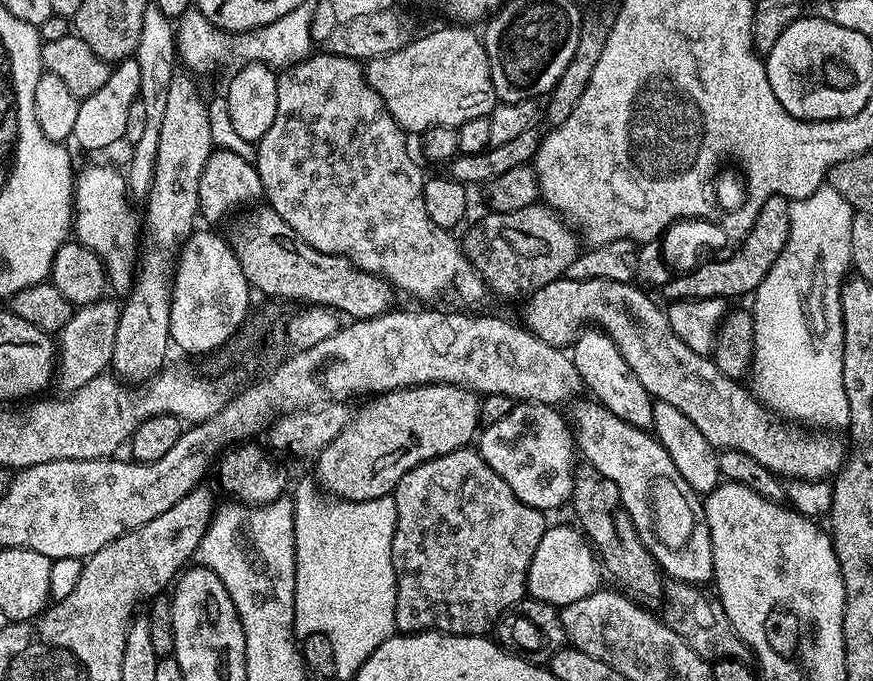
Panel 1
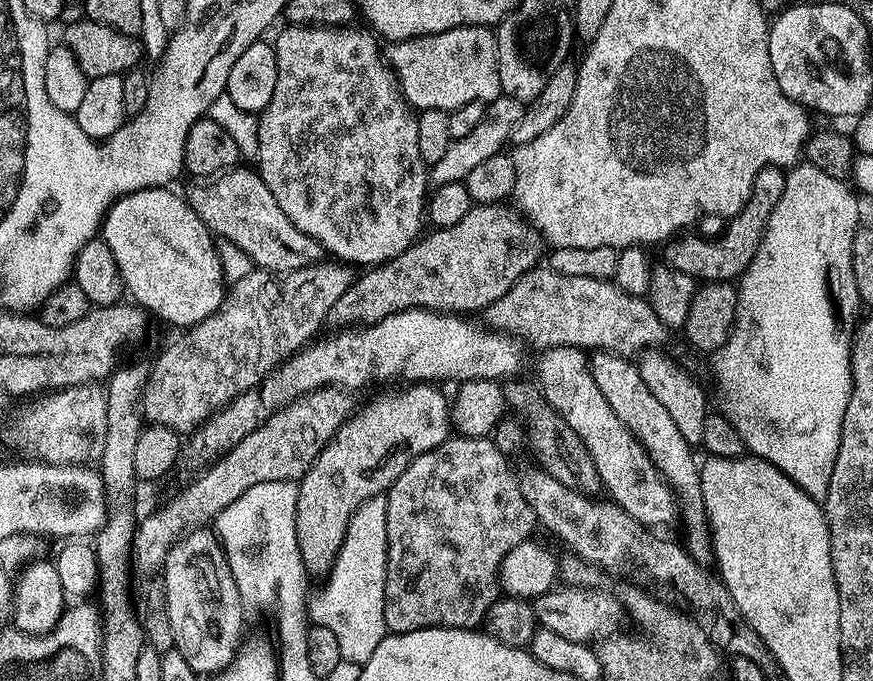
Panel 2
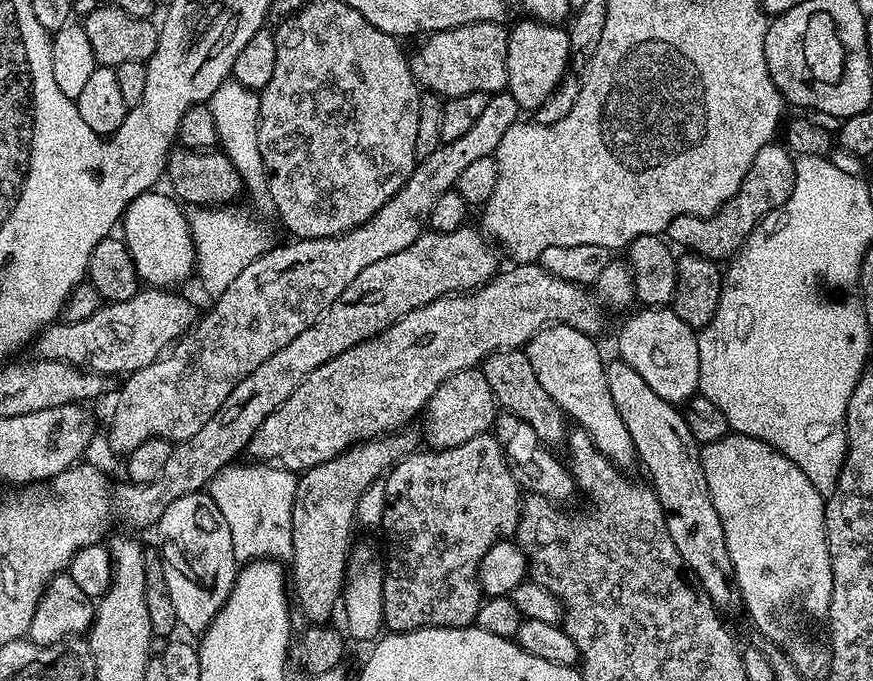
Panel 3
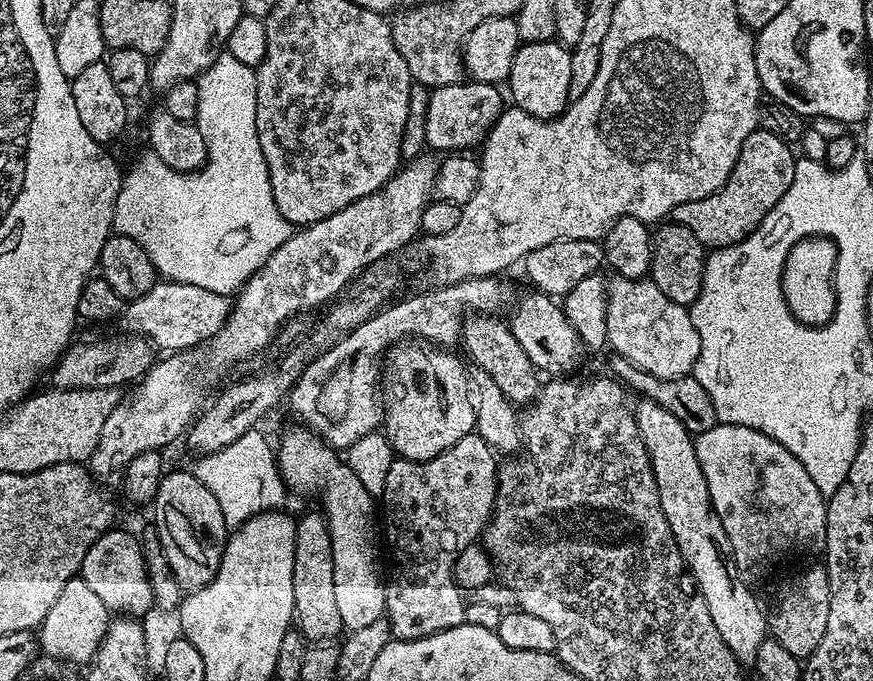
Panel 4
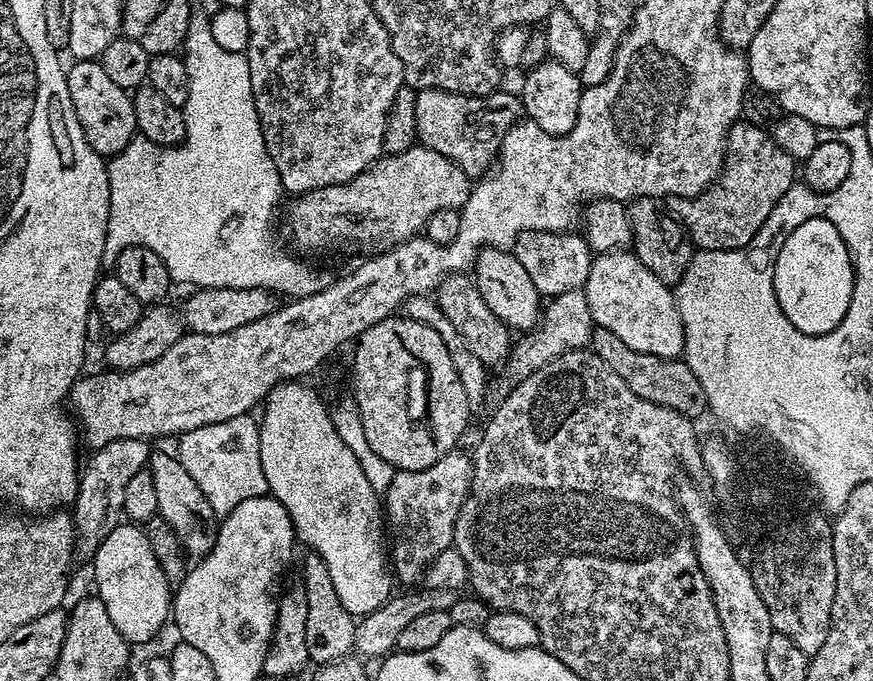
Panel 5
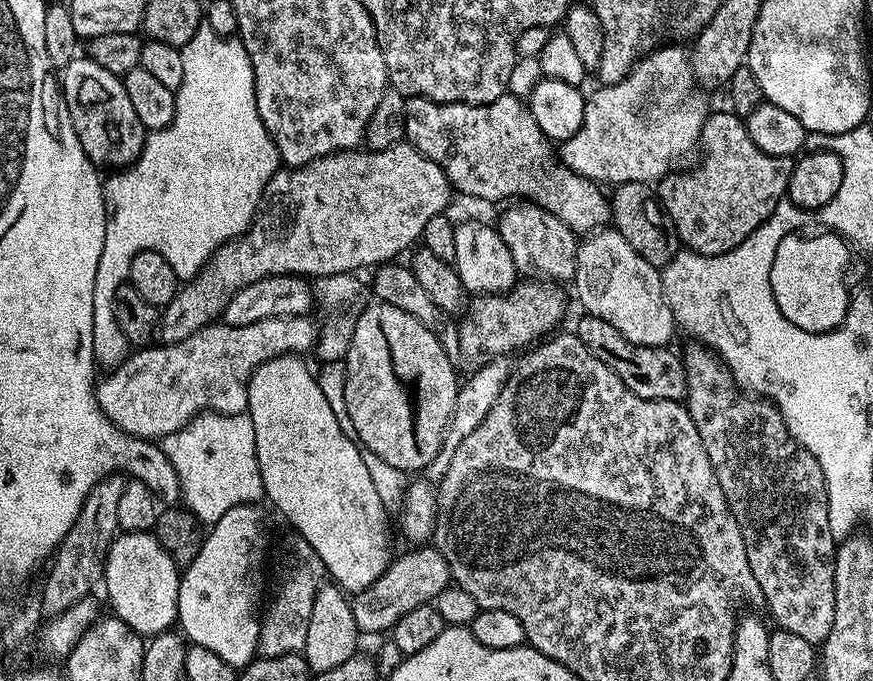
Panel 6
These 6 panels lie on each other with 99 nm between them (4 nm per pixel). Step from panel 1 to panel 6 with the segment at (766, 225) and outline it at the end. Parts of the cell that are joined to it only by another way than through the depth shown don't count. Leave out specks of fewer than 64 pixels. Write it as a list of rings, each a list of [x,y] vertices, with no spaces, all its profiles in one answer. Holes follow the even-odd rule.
[[[731,110],[713,111],[704,124],[700,139],[702,155],[698,163],[691,170],[677,170],[659,181],[658,199],[672,221],[681,245],[689,252],[713,256],[734,250],[770,218],[774,206],[785,199],[794,160],[790,156],[771,156],[758,150],[754,138],[750,138],[747,123]]]

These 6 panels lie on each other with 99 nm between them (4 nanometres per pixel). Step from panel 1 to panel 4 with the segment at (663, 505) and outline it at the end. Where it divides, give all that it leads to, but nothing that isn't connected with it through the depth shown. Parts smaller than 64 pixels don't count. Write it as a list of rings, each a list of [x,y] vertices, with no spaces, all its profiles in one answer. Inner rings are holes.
[[[529,291],[529,296],[524,296],[515,305],[516,317],[510,320],[510,327],[514,338],[518,338],[518,346],[526,350],[526,358],[541,373],[549,372],[552,378],[560,378],[565,374],[572,374],[580,364],[580,351],[582,345],[576,327],[568,320],[563,307],[553,297],[545,296],[543,292]]]

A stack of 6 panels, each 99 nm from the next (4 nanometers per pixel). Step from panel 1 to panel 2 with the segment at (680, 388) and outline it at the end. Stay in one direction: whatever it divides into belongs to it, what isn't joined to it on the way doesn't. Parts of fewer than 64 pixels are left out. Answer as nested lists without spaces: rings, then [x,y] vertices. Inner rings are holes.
[[[537,266],[527,272],[482,313],[487,327],[497,332],[507,332],[525,345],[547,350],[549,348],[579,348],[614,352],[618,356],[635,357],[635,352],[643,353],[651,349],[666,333],[666,326],[654,314],[651,304],[642,296],[632,296],[619,283],[598,278],[578,278],[570,274],[555,272],[547,266]]]

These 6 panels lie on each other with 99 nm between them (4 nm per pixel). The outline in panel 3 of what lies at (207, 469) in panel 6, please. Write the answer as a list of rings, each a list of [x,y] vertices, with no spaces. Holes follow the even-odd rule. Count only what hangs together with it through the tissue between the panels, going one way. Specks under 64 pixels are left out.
[[[233,462],[209,482],[208,495],[214,498],[234,542],[237,561],[267,560],[284,562],[292,554],[292,507],[296,493],[297,473],[270,464]]]

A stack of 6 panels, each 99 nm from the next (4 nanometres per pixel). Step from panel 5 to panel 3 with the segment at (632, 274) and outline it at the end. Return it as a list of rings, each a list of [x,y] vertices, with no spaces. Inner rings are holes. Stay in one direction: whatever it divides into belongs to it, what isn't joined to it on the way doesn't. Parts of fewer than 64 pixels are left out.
[[[644,306],[639,310],[641,312],[634,313],[620,328],[619,359],[638,370],[658,398],[683,405],[697,395],[700,387],[697,329],[682,322],[668,306]]]

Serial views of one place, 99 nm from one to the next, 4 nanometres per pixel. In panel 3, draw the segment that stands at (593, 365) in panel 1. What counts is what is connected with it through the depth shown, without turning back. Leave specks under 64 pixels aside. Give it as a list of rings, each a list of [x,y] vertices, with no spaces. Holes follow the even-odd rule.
[[[619,358],[613,360],[613,364],[611,361],[607,365],[606,374],[610,398],[614,398],[614,406],[630,430],[639,463],[644,463],[649,476],[647,479],[656,489],[670,538],[674,538],[683,567],[696,575],[702,591],[717,609],[732,608],[735,604],[737,607],[736,575],[730,562],[730,550],[726,550],[722,518],[718,518],[718,510],[714,510],[714,502],[706,486],[706,474],[700,461],[701,445],[696,443],[694,434],[690,434],[690,426],[686,426],[683,411],[677,405],[658,398],[658,394],[646,386],[646,378],[642,378],[638,370]]]

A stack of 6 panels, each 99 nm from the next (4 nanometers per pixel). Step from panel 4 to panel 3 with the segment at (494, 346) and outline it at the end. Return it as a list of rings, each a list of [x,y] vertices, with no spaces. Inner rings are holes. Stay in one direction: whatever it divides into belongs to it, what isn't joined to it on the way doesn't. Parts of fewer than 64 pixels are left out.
[[[527,351],[491,352],[482,361],[482,371],[486,382],[490,382],[490,390],[496,396],[497,405],[507,415],[517,416],[526,426],[531,426],[544,444],[557,446],[565,443],[570,428],[564,411],[554,402],[554,398],[550,398],[550,394],[546,394],[546,390],[542,390],[542,382],[538,382],[538,374],[534,374],[534,366],[530,366]]]

